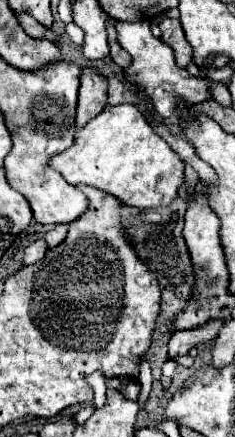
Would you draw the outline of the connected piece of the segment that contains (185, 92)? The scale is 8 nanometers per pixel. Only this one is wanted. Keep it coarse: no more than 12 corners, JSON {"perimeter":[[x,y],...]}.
{"perimeter":[[117,21],[133,57],[125,79],[161,117],[211,97],[209,81],[177,67],[149,21]]}

